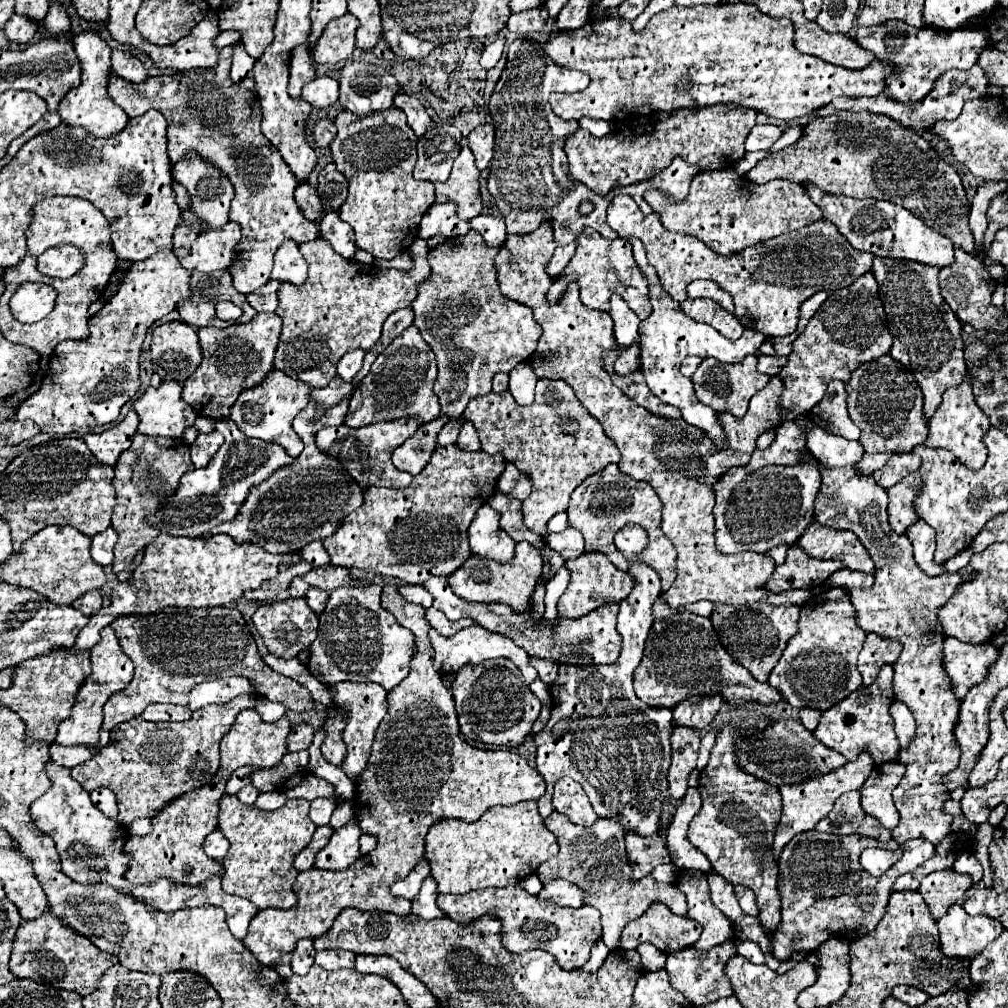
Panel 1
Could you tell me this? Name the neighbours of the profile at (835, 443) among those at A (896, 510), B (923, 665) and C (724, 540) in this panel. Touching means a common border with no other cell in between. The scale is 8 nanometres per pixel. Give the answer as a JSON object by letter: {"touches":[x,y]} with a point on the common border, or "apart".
{"A":"apart","B":{"touches":[837,466]},"C":{"touches":[814,456]}}

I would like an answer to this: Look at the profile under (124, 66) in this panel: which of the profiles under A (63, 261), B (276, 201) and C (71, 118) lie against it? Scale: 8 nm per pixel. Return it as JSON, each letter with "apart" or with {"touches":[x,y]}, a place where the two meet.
{"A":"apart","B":{"touches":[127,80]},"C":{"touches":[111,61]}}

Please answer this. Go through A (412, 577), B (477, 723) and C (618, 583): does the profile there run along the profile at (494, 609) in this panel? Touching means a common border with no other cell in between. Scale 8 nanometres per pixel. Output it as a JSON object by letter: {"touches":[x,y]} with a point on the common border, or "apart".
{"A":{"touches":[434,576]},"B":"apart","C":{"touches":[587,612]}}

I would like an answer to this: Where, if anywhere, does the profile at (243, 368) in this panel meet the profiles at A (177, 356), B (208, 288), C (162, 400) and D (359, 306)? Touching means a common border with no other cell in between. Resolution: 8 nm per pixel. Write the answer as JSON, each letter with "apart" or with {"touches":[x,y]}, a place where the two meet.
{"A":{"touches":[201,357]},"B":{"touches":[214,326]},"C":{"touches":[187,402]},"D":{"touches":[279,338]}}

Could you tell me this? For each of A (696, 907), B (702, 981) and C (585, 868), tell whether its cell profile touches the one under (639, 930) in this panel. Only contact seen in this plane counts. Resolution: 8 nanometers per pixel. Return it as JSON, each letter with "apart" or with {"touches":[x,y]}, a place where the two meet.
{"A":{"touches":[700,926]},"B":{"touches":[680,949]},"C":{"touches":[644,912]}}

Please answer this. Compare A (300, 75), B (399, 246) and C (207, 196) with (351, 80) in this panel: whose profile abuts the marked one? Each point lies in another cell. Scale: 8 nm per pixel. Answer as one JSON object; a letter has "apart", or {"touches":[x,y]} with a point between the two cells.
{"A":"apart","B":{"touches":[368,113]},"C":"apart"}

